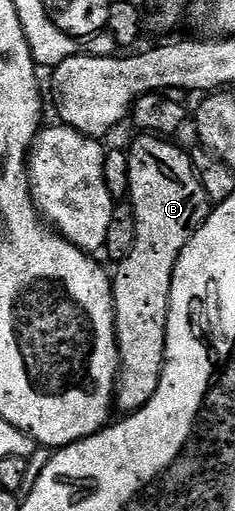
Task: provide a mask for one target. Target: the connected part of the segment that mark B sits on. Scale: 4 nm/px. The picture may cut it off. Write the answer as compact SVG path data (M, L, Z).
M143 132L138 135L140 138L132 144L131 148L126 151L128 158L128 184L130 186L129 204L135 210L137 216L137 240L133 244L133 252L129 252L126 260L118 263L117 269L114 271L113 281L111 284L111 295L115 301L115 335L117 336L117 344L119 345L119 379L115 382L115 401L114 405L123 409L123 412L134 412L144 406L145 403L153 396L153 392L157 392L157 384L159 377L163 371L163 364L167 357L167 309L169 308L169 300L171 299L171 277L175 271L175 266L179 262L181 252L185 248L185 244L189 244L192 238L200 228L207 222L207 217L211 215L213 203L207 197L207 189L203 187L200 175L197 173L197 166L191 163L191 158L179 146L174 146L174 141L168 140L162 136L156 136L150 132Z

